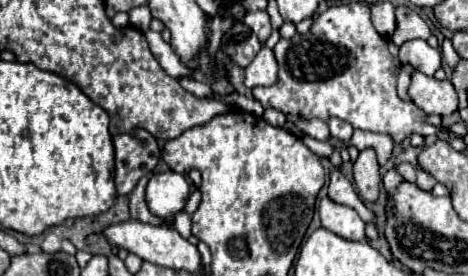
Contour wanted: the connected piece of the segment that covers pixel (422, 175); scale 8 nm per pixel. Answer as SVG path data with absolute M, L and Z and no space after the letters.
M417 167L417 185L419 185L421 189L425 189L425 191L431 191L431 189L437 185L437 181L435 181L429 173L425 173L423 169Z

